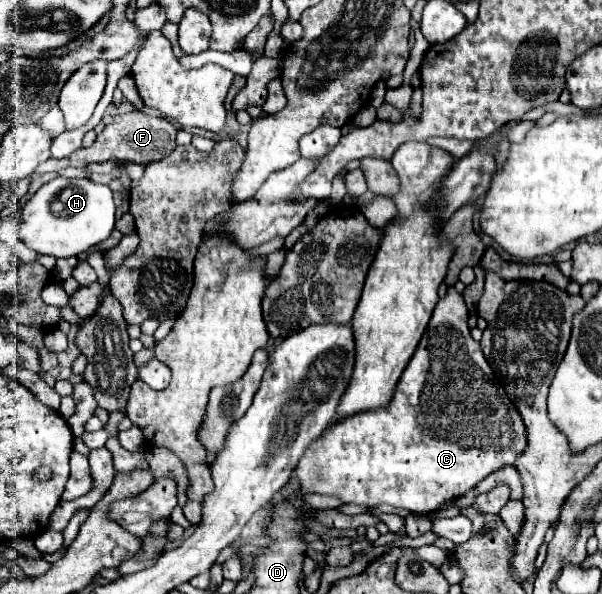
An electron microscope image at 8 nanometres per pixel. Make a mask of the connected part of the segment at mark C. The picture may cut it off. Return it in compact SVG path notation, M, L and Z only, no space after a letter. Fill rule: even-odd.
M450 287L446 297L438 301L428 329L424 331L418 349L406 365L396 389L408 395L412 407L394 393L386 407L344 417L338 423L330 425L314 443L310 443L310 447L298 461L298 467L294 469L294 475L300 481L304 493L330 495L338 497L342 503L368 507L386 503L392 507L408 509L414 515L430 515L442 509L446 503L474 489L476 483L490 473L506 465L514 467L516 457L520 457L528 445L526 425L520 417L520 411L506 395L502 383L494 381L492 367L482 355L480 343L470 337L468 309L462 295L456 293L454 287Z

